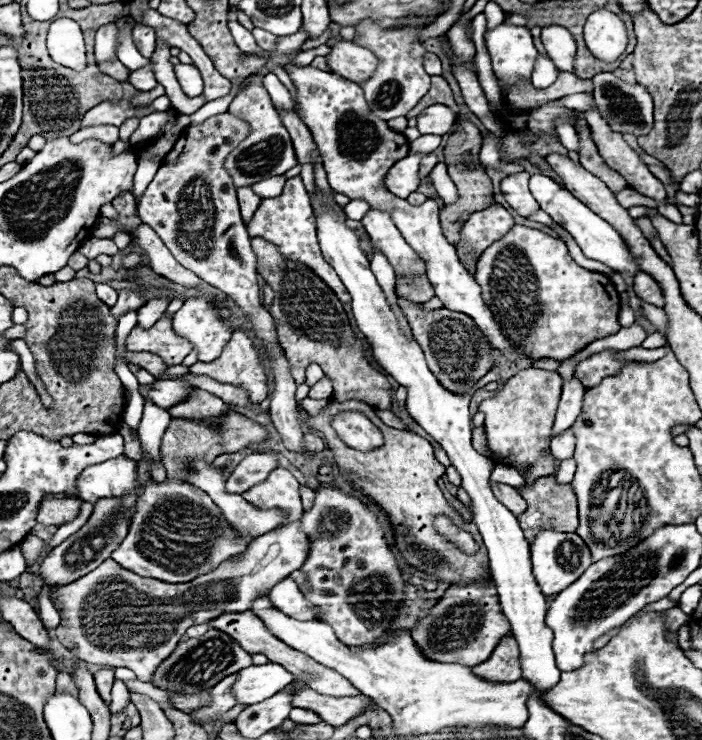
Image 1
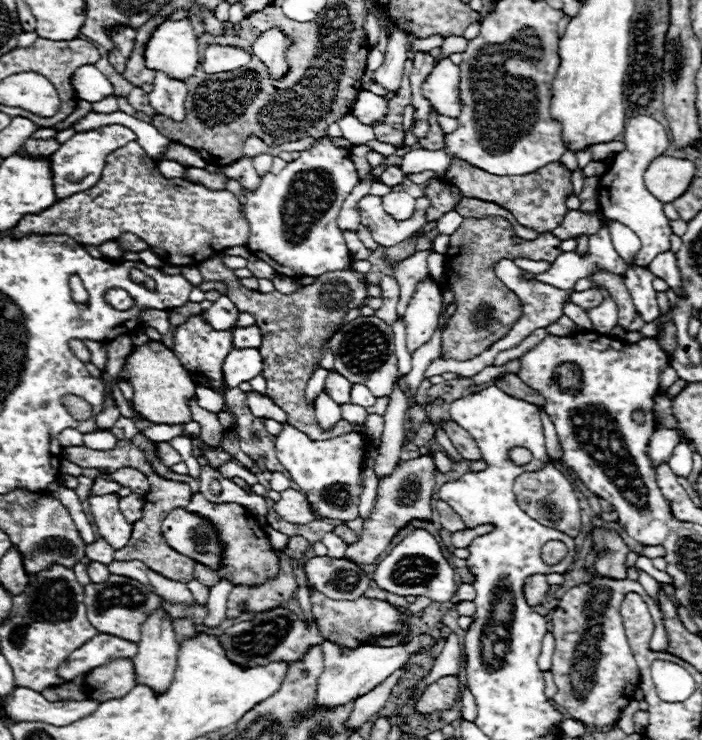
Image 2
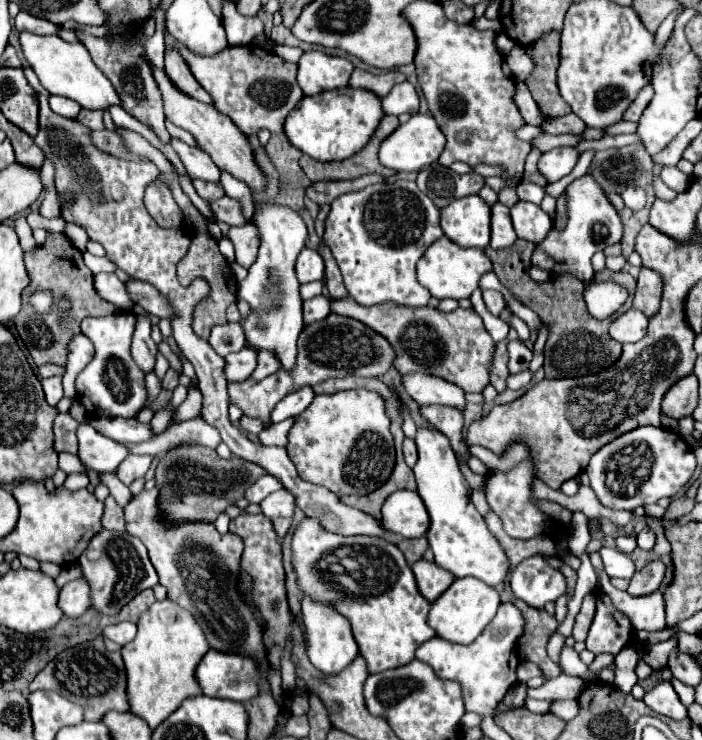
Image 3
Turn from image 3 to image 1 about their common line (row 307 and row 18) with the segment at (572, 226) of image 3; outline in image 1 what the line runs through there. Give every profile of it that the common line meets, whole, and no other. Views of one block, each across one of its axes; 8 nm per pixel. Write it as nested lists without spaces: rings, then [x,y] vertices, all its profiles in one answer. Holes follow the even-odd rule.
[[[598,10],[598,14],[584,26],[584,42],[594,58],[602,62],[614,62],[618,56],[622,56],[628,44],[626,24],[618,14]]]

